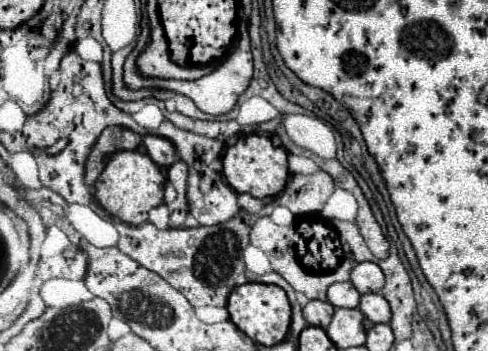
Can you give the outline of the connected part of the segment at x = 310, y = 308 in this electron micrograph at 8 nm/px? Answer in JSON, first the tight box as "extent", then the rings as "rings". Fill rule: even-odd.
{"extent":[304,300,334,328],"rings":[[[310,300],[304,306],[304,318],[310,326],[318,326],[318,328],[326,328],[332,320],[334,314],[334,306],[330,302],[320,302],[320,300]]]}

